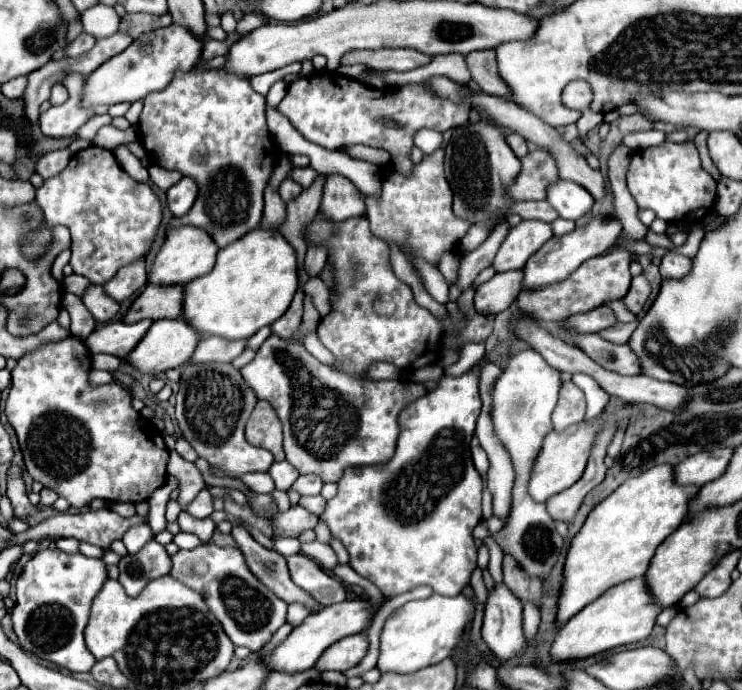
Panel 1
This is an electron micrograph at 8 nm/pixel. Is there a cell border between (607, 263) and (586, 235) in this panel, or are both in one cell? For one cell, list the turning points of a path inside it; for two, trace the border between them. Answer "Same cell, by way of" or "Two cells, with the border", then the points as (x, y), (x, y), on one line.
Two cells, with the border (529, 291), (538, 290), (543, 286), (550, 286), (555, 282), (562, 282), (577, 270), (583, 262), (607, 253), (615, 246)

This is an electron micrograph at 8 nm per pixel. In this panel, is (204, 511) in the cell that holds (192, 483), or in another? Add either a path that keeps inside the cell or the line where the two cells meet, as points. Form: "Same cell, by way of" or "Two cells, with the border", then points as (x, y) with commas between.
Two cells, with the border (187, 511), (187, 506), (189, 506), (189, 504), (191, 504), (191, 502), (196, 498), (196, 495), (199, 494), (201, 490), (204, 490), (207, 487)

